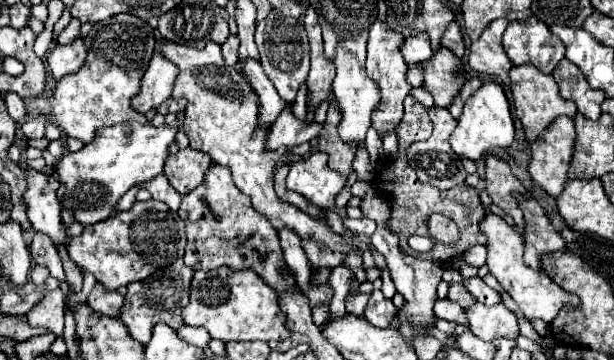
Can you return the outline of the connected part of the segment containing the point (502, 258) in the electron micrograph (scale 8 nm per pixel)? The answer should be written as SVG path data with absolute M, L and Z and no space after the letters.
M486 214L480 230L488 236L488 268L490 272L496 276L496 280L500 282L500 286L512 296L512 300L518 304L518 308L522 310L524 316L528 318L540 318L546 324L550 324L558 312L564 306L572 306L578 308L578 298L574 294L568 294L566 290L562 290L560 286L556 286L544 272L536 272L530 266L524 264L524 238L520 234L516 234L504 218L496 216L496 214Z

